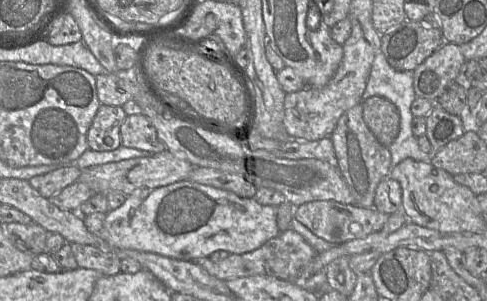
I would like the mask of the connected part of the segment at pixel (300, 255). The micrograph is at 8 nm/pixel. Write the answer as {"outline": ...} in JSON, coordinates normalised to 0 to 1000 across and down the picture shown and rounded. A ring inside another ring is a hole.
{"outline":[[[600,757],[548,801],[534,824],[501,841],[472,844],[466,857],[439,870],[429,854],[402,860],[398,870],[431,914],[454,930],[485,927],[524,914],[556,917],[581,930],[606,934],[626,910],[628,890],[653,841]]]}

